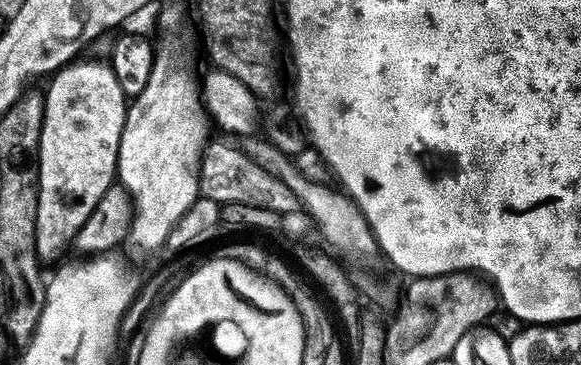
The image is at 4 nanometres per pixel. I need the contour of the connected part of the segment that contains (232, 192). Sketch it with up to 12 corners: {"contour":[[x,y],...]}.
{"contour":[[208,143],[199,190],[220,206],[298,212],[294,190],[231,144]]}

